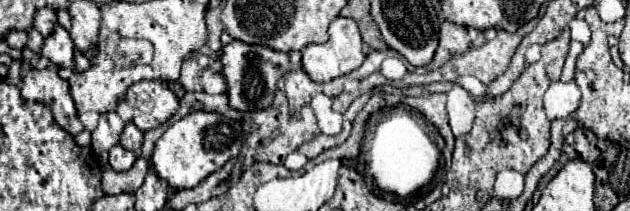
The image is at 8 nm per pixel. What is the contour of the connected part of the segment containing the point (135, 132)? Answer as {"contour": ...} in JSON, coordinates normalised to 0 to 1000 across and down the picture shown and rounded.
{"contour":[[[200,583],[194,640],[190,640],[190,687],[206,706],[206,716],[222,716],[225,697],[225,621],[213,583]]]}

